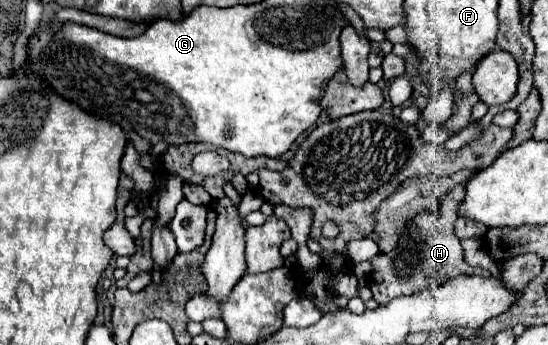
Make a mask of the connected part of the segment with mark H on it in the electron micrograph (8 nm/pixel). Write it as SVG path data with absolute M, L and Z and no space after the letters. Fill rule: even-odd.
M456 186L442 200L438 218L434 218L428 212L416 216L416 220L412 220L408 224L408 230L400 238L400 244L394 248L394 252L380 254L372 260L374 272L366 278L366 282L368 282L368 286L374 294L374 300L378 304L388 304L396 296L422 292L424 288L428 288L434 282L434 278L444 278L444 282L446 282L446 280L452 280L460 274L490 276L490 272L486 268L474 268L474 266L466 264L460 240L454 236L454 222L458 220L460 200L464 200L464 188Z

